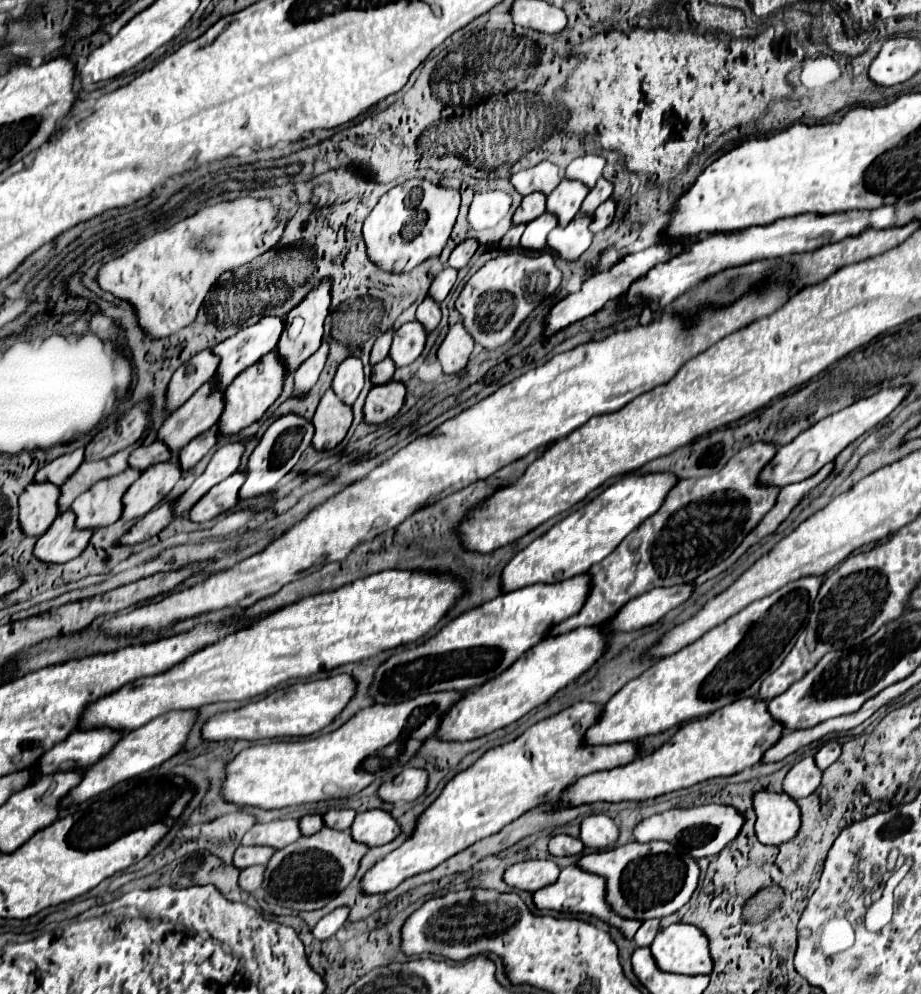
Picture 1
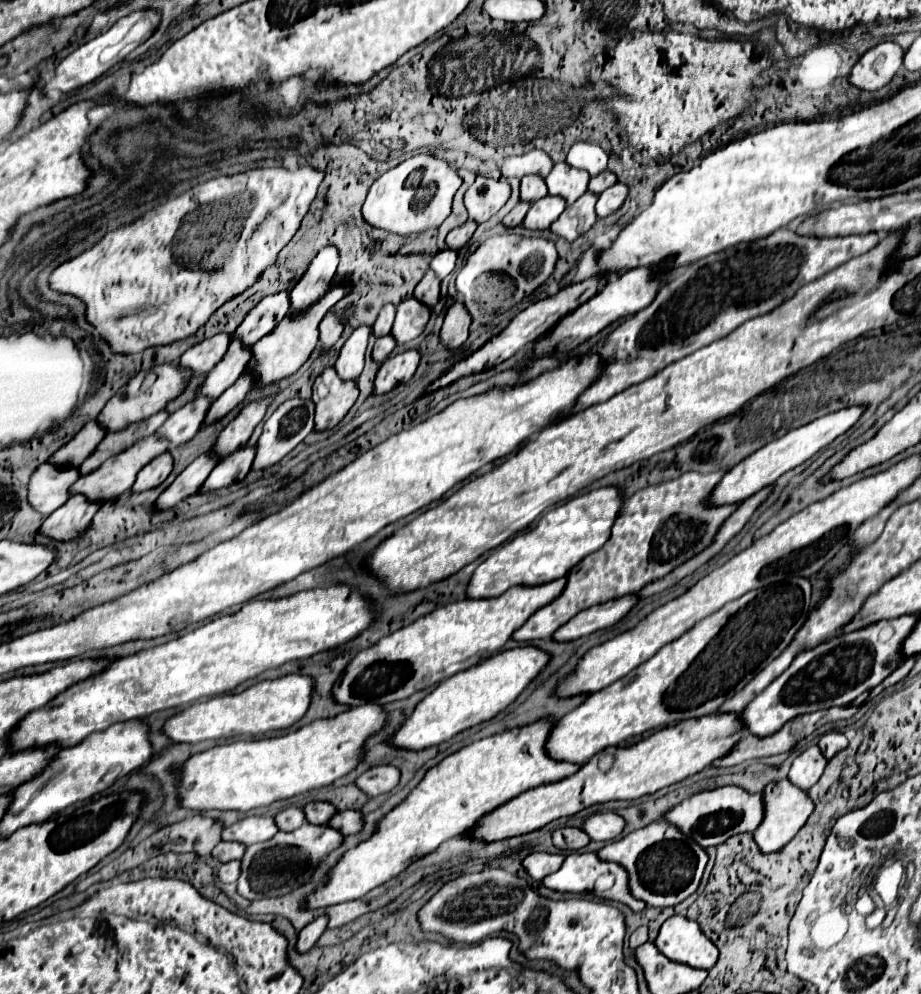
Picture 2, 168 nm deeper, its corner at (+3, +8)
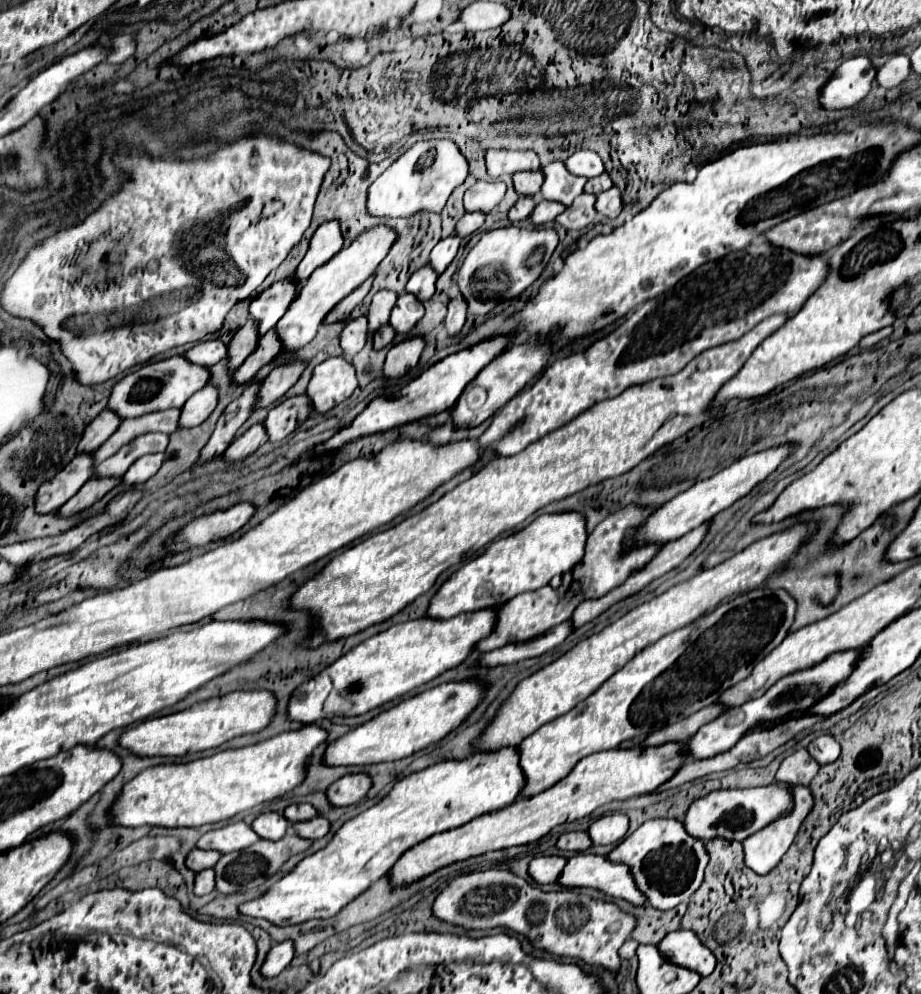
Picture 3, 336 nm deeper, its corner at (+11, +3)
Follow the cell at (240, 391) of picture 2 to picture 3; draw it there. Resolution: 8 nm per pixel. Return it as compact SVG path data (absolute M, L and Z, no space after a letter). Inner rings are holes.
M269 329L261 339L257 349L245 359L245 363L233 373L233 385L245 385L249 381L253 381L253 377L259 373L259 369L263 369L265 365L269 365L281 351L281 341L277 337L275 329Z

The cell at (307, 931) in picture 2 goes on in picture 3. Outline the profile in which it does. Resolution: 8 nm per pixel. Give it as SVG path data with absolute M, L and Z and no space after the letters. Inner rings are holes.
M283 941L283 943L275 943L273 949L269 951L263 967L261 967L261 973L265 977L275 977L279 975L289 963L291 959L295 957L295 949L293 949L293 941Z

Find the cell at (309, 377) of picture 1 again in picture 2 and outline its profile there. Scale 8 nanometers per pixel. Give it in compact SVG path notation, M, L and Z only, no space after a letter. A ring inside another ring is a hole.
M331 310L331 312L325 314L325 318L323 318L319 330L321 330L319 342L329 348L329 346L333 346L333 344L339 340L339 336L341 336L341 332L343 332L343 322L341 322L341 318Z

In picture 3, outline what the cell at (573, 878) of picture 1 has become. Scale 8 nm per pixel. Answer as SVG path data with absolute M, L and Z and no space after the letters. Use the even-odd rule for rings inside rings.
M583 853L571 857L557 883L563 887L591 887L633 905L645 903L645 897L635 887L631 871L625 865L611 863L599 855Z

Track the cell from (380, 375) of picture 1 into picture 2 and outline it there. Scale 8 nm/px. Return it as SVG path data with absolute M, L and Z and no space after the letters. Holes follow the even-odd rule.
M387 334L387 336L381 336L381 338L377 338L377 342L375 342L375 346L373 346L373 358L377 360L377 362L383 362L387 356L389 356L389 352L395 348L395 338L391 336L391 334Z

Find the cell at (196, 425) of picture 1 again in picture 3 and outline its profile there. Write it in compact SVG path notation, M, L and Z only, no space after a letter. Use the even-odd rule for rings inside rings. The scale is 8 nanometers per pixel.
M249 319L231 339L231 343L227 345L227 367L231 371L239 369L241 363L245 361L245 357L249 357L249 353L253 353L253 349L257 347L257 323L253 319Z

